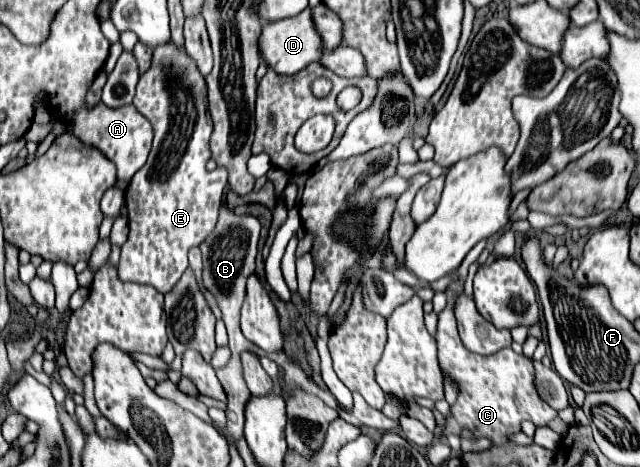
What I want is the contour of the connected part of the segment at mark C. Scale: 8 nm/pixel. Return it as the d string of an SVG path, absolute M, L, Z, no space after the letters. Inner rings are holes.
M479 241L479 245L475 245L475 249L471 249L471 253L467 253L461 267L457 269L459 281L451 283L451 287L447 289L449 301L447 301L447 307L438 314L435 340L441 370L449 373L459 383L459 389L461 389L461 393L457 397L457 403L451 405L451 413L445 417L443 437L461 435L463 429L469 429L475 439L487 437L495 447L499 447L499 445L507 445L509 437L513 433L521 431L521 423L525 419L529 419L537 427L541 427L541 425L547 425L549 421L553 421L557 417L557 411L549 407L537 395L535 385L533 385L533 363L531 363L531 359L527 359L523 355L517 355L509 347L501 349L501 351L497 351L495 355L489 355L489 357L475 355L459 339L457 321L455 321L455 315L453 315L453 297L457 297L459 291L463 291L467 269L473 261L477 261L477 257L481 255L485 243L487 241Z

